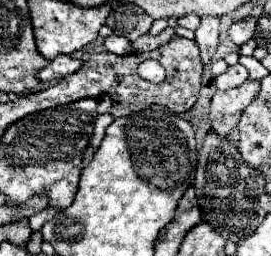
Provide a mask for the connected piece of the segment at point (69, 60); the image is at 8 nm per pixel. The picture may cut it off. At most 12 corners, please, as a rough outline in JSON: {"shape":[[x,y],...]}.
{"shape":[[57,55],[37,77],[57,81],[75,73],[81,59]]}

